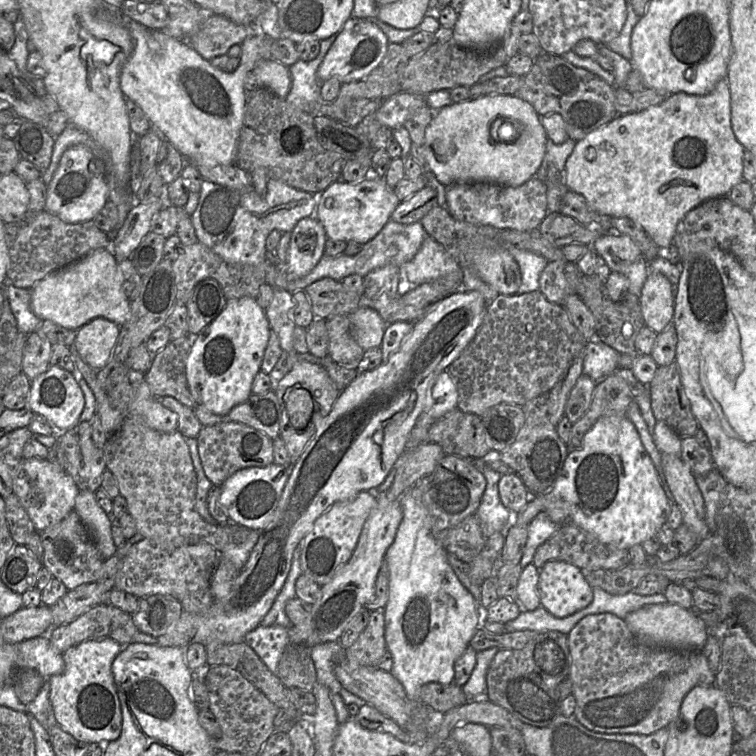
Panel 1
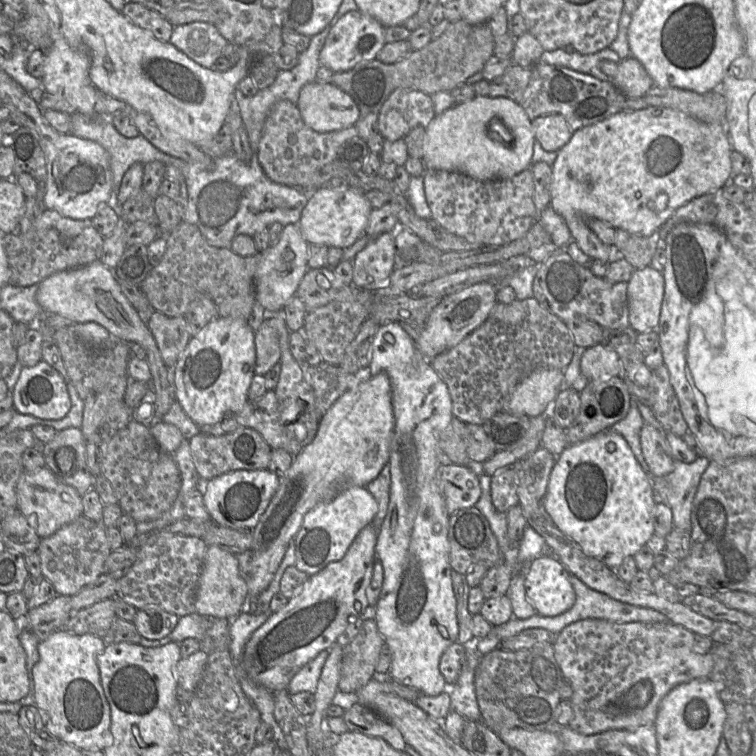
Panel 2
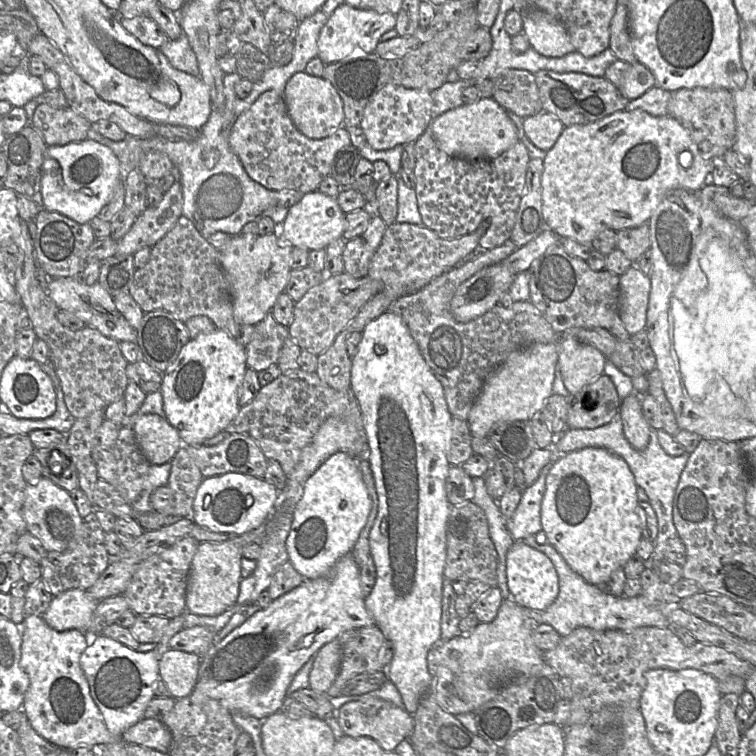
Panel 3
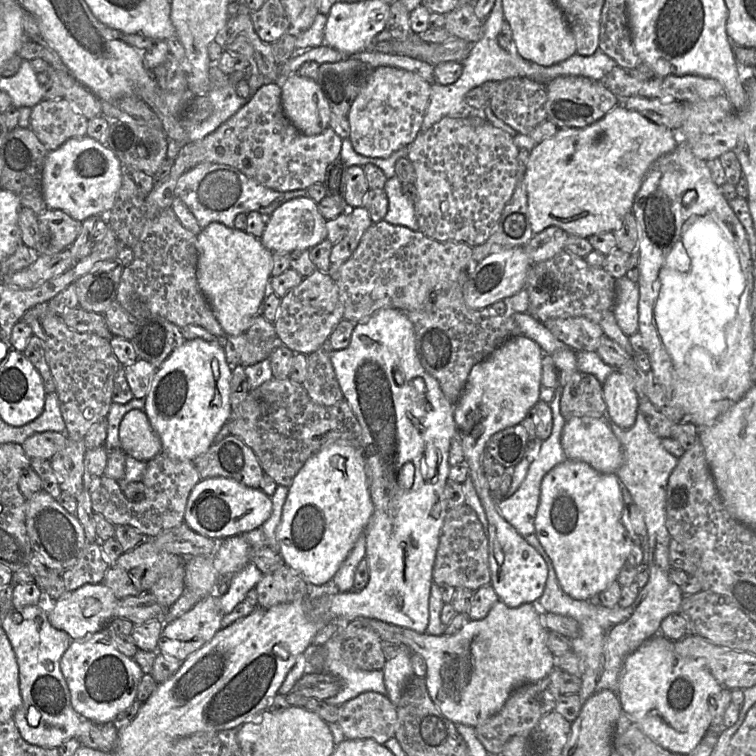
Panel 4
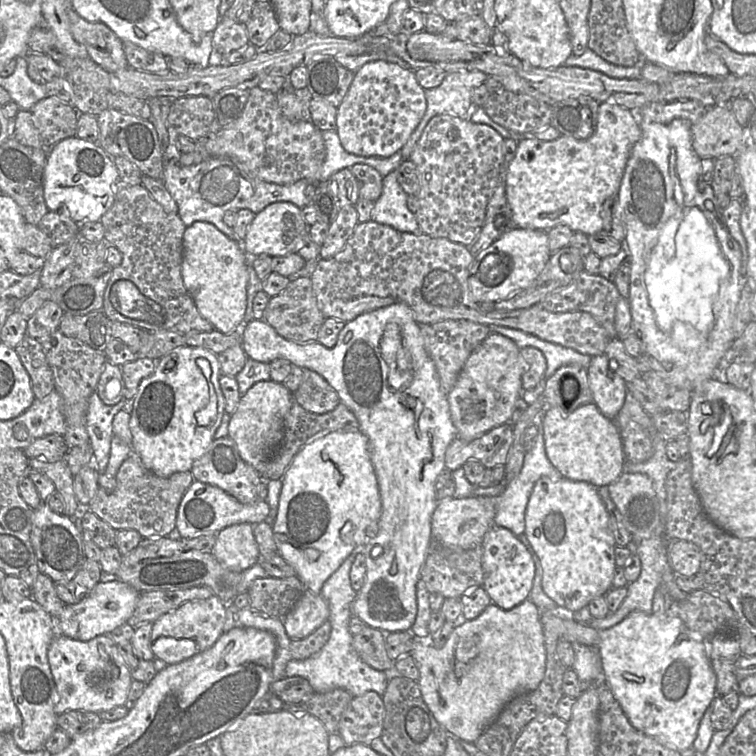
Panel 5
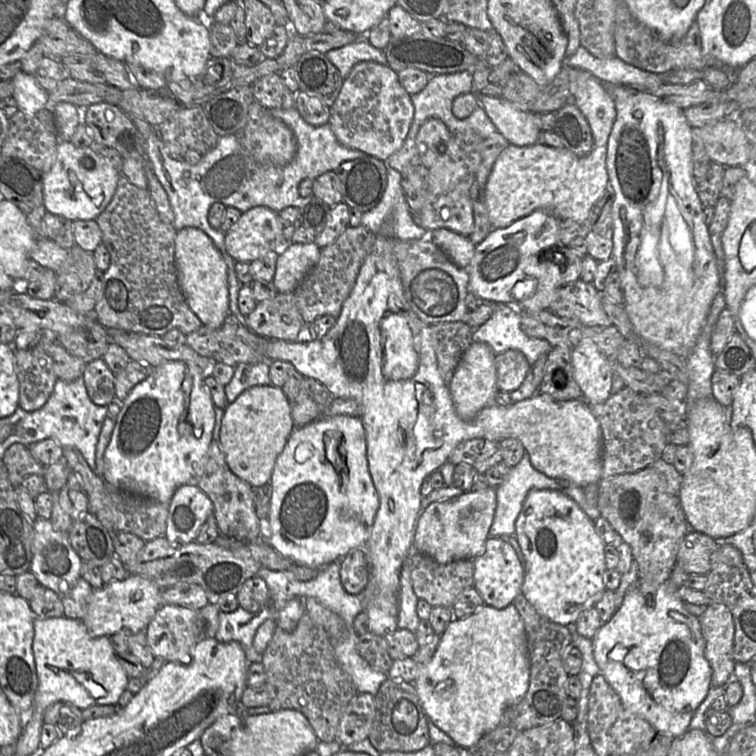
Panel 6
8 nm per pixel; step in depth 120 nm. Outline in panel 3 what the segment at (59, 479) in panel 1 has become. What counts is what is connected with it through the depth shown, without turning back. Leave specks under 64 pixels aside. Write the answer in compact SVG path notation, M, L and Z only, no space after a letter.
M43 476L36 483L26 485L23 517L26 522L26 531L36 537L48 552L67 550L84 521L70 492Z

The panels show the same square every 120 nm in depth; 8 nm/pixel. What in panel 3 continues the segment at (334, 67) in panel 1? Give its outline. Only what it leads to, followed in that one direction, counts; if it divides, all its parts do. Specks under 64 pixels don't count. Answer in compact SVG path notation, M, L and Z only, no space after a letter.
M343 3L329 16L320 32L318 57L327 65L343 59L359 58L374 53L381 36L393 29L395 24L396 16L391 12L379 13L375 10L359 9Z

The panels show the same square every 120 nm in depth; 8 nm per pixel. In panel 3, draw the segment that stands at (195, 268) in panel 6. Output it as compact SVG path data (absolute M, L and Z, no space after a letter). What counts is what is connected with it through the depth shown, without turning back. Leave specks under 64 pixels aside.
M276 233L265 236L238 234L221 248L220 264L228 281L233 315L239 325L256 325L272 310L278 296L284 293L290 272L293 247Z

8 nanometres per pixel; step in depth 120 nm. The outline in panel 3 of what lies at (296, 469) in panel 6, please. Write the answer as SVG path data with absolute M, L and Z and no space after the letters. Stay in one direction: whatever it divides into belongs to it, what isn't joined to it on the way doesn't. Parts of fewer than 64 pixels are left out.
M346 452L334 453L306 481L302 497L292 511L285 544L288 561L305 579L329 574L341 557L350 554L371 508L372 500L357 459Z

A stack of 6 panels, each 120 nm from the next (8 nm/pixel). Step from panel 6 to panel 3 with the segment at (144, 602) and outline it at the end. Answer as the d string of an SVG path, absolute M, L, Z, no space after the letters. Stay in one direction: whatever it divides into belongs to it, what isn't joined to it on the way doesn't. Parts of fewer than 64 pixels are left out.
M67 590L53 597L42 618L56 631L77 629L88 632L98 602L87 590Z

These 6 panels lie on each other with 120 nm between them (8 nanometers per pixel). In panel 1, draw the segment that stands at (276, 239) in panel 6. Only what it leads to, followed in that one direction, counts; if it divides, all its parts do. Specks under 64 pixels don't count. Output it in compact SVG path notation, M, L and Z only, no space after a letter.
M370 175L356 183L337 180L317 196L314 217L323 225L328 239L364 245L388 223L400 202L382 177Z

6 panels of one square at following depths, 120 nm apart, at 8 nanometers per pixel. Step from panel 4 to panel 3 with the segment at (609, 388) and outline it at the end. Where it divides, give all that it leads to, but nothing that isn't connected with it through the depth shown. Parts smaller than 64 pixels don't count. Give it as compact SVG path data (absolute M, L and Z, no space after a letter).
M637 393L622 399L618 414L621 417L625 437L637 450L644 450L649 441L652 427L641 408L641 396Z

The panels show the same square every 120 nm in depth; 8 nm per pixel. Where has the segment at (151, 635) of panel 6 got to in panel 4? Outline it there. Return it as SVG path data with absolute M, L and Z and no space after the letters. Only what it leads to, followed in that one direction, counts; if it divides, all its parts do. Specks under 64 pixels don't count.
M219 597L201 598L185 614L164 624L158 640L160 654L185 660L214 637L224 616Z

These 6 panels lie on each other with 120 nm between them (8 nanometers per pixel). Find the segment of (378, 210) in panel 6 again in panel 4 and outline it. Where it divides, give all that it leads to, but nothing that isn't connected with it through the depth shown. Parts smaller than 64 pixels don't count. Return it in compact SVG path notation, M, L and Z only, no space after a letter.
M395 175L387 179L383 188L388 197L388 211L384 220L393 225L406 226L413 231L420 227L415 215L414 202L403 192L402 182Z

